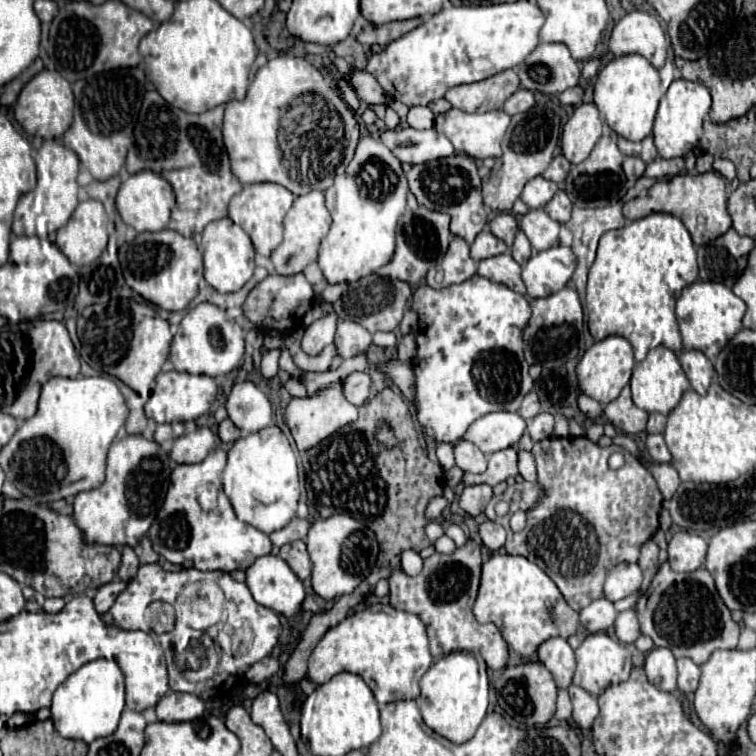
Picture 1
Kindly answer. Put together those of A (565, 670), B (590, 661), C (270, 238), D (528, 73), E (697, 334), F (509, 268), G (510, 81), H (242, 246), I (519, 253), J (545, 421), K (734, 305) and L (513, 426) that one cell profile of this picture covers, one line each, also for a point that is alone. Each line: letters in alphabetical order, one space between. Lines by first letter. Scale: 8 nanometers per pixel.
A
B
C
D
E K
F
G
H
I
J
L

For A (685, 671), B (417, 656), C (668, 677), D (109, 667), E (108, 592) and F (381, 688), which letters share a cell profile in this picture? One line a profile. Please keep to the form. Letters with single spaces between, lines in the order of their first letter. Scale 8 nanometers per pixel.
A
B F
C
D
E

